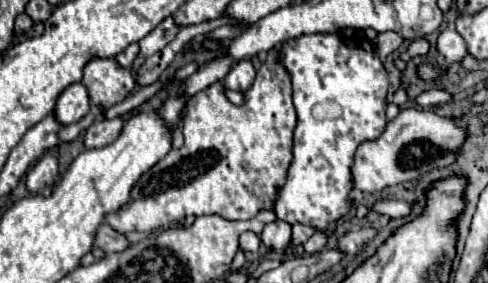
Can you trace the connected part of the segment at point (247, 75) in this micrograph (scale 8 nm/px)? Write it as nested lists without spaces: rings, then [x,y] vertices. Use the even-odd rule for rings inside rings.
[[[239,61],[231,67],[231,71],[227,73],[227,77],[223,79],[223,85],[227,89],[233,89],[233,91],[247,91],[251,85],[253,85],[253,79],[255,79],[255,67],[251,61]]]

